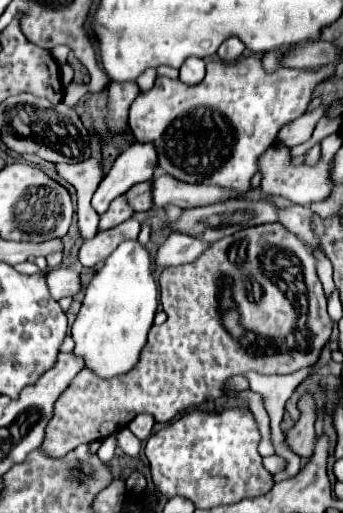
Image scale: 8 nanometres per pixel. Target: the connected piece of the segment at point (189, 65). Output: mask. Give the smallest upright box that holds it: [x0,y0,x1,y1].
[179,57,205,85]

